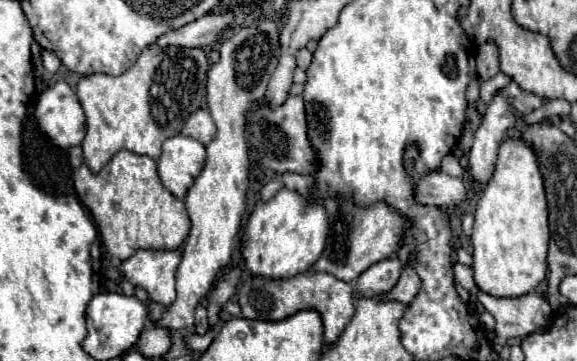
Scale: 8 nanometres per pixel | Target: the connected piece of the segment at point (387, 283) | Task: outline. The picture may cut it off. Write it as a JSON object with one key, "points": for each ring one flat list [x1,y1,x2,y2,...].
{"points":[[397,256,373,264,369,270,365,270,359,276,357,296,379,296,389,292,397,284,401,270,403,270,403,262]]}

